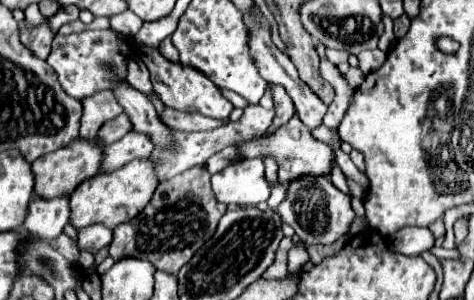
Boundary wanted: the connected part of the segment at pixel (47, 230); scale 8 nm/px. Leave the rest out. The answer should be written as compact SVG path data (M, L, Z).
M34 197L28 207L28 217L24 221L24 229L44 241L56 239L68 223L68 197L60 197L60 201L40 201Z

